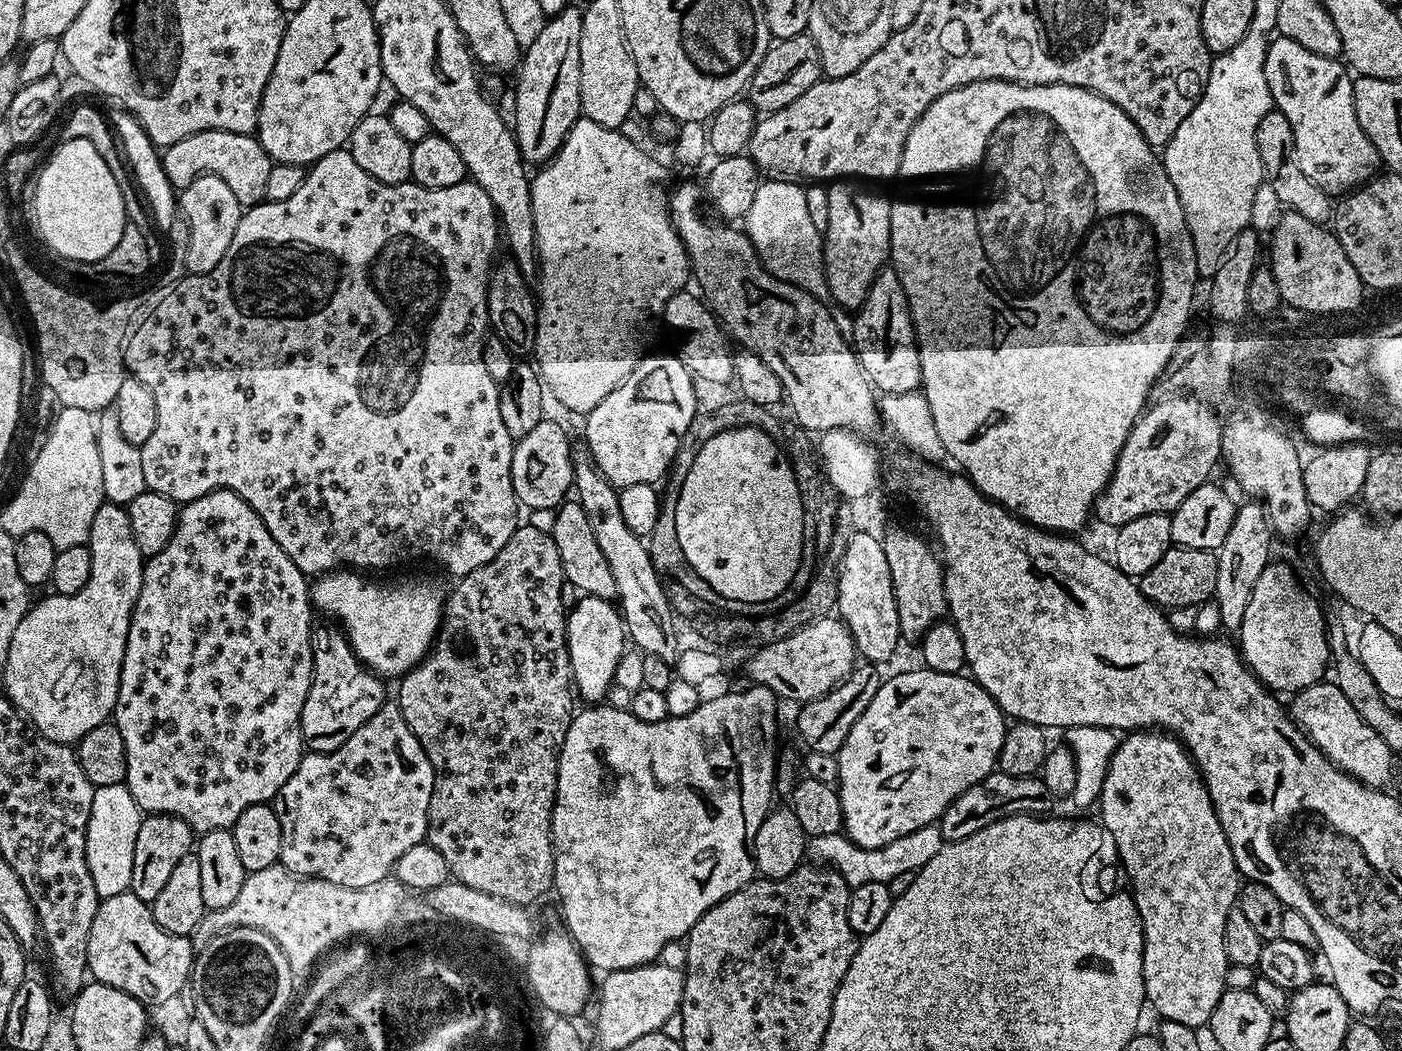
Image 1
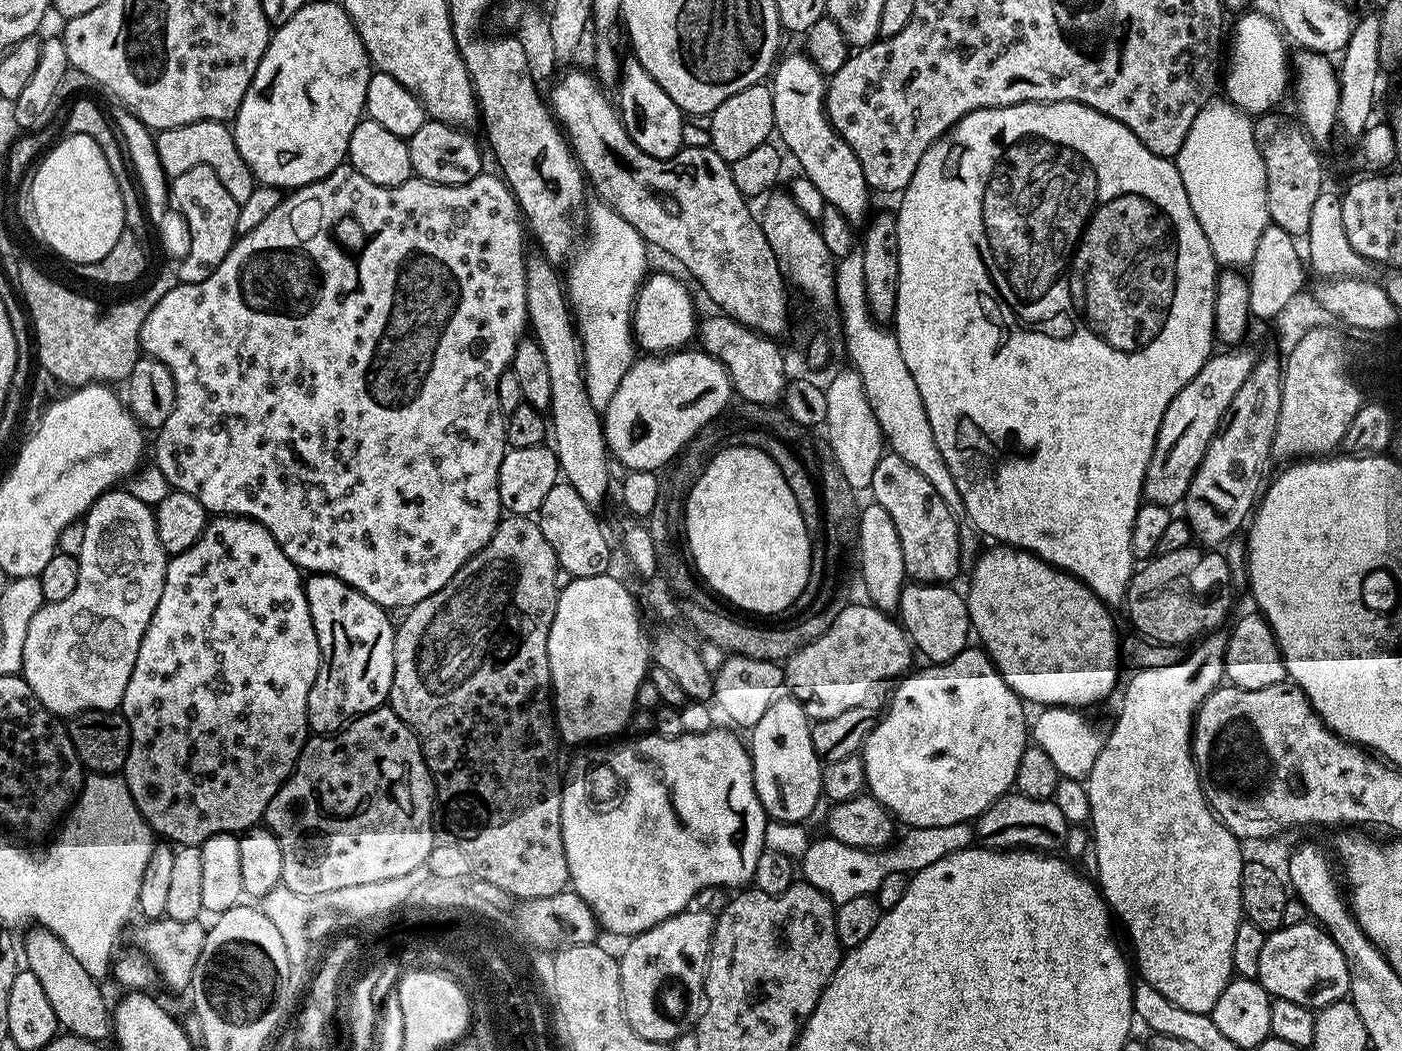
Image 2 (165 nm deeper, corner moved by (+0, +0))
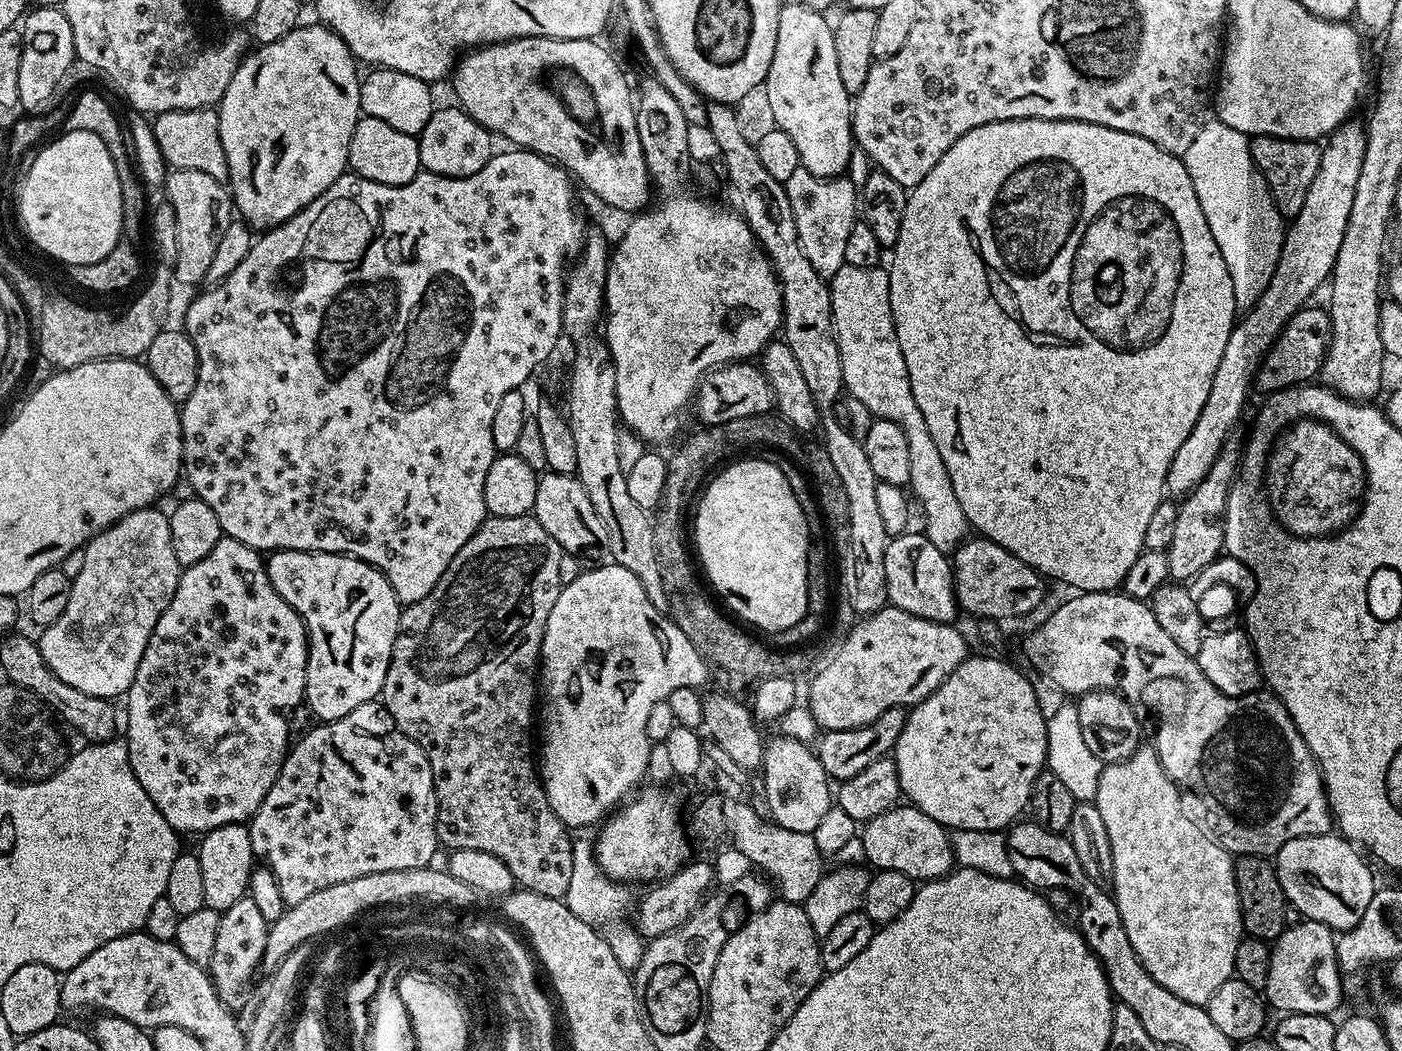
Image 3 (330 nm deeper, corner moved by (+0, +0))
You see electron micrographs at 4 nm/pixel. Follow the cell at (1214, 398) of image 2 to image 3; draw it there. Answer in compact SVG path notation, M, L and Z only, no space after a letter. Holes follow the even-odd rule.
M1320 306L1299 308L1272 343L1272 349L1261 360L1254 381L1255 387L1261 388L1264 394L1271 394L1281 388L1294 388L1297 384L1315 381L1319 377L1331 340L1332 319L1328 317L1327 311Z

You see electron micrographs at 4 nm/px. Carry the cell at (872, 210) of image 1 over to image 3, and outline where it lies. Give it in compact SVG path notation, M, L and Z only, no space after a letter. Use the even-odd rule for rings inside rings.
M796 2L796 4L785 3L781 7L780 17L778 18L778 42L774 46L774 58L770 62L768 79L762 85L762 92L768 95L768 112L772 115L771 123L775 127L781 128L786 134L790 134L790 139L794 142L794 146L800 155L800 167L814 176L825 178L839 177L841 174L847 173L848 163L852 160L852 152L854 153L854 141L852 139L853 97L846 90L846 86L842 82L842 74L838 70L838 50L834 50L834 34L832 33L832 24L830 20L827 20L828 18L825 13L818 10L810 10L803 2Z

